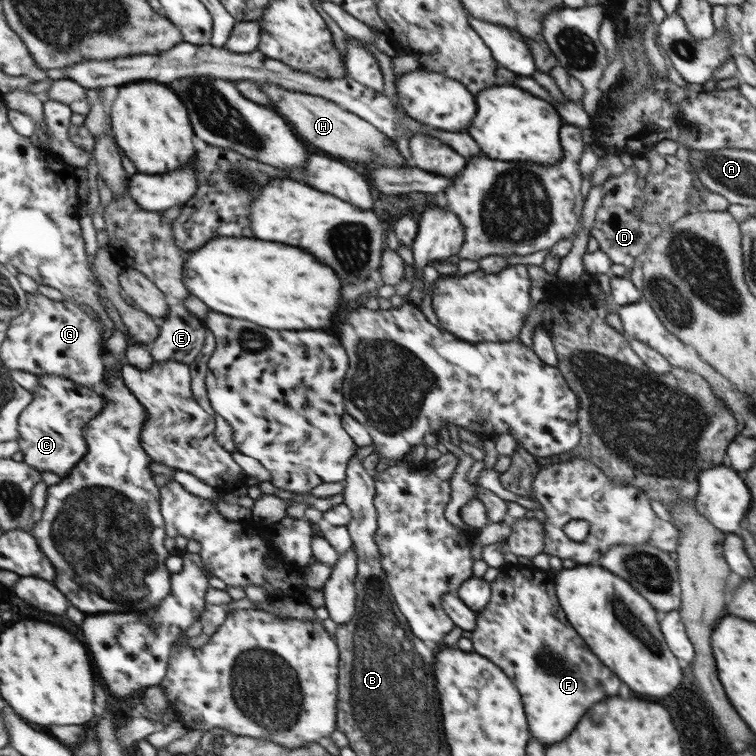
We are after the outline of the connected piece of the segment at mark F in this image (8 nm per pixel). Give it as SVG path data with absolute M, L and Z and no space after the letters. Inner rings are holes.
M510 560L497 576L491 583L490 600L478 613L478 626L470 636L473 651L494 660L494 664L502 664L502 668L518 680L522 700L526 700L526 708L530 708L530 728L534 728L534 738L544 744L560 742L576 728L578 720L592 704L618 694L622 682L616 674L610 674L610 670L590 652L586 642L576 636L557 596L554 571L540 570L534 565L522 566Z

